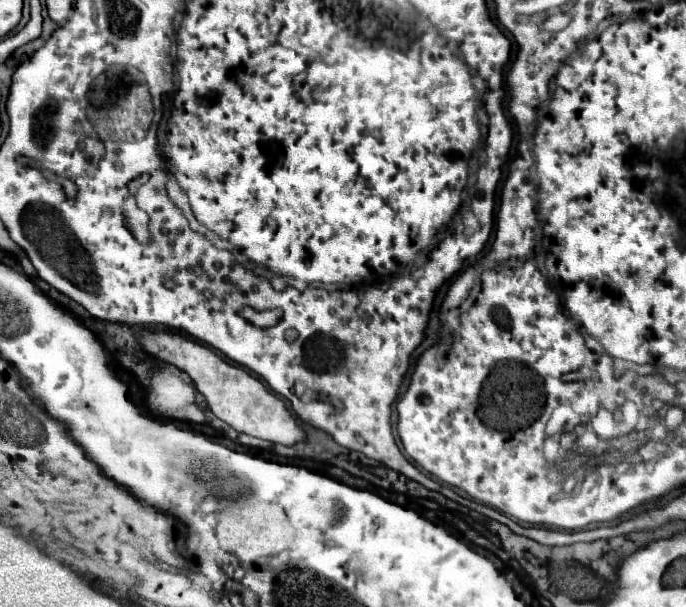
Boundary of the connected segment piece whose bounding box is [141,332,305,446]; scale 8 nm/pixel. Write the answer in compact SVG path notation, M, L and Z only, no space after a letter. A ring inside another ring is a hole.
M147 332L141 340L141 346L155 358L169 362L169 364L177 366L179 370L183 370L185 374L189 374L195 388L205 396L211 412L217 418L221 418L223 422L227 422L229 426L233 426L235 430L255 436L255 438L261 438L261 440L279 442L285 446L291 446L305 438L303 430L295 424L295 420L289 414L289 410L285 408L285 404L275 394L271 394L261 380L253 378L243 368L225 362L209 348L205 348L181 334L171 334L171 332Z

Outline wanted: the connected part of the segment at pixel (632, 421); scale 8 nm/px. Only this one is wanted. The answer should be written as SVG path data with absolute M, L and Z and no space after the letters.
M627 402L623 406L623 423L627 420L627 424L629 424L629 432L635 429L635 426L638 422L640 411L638 407L633 402Z

